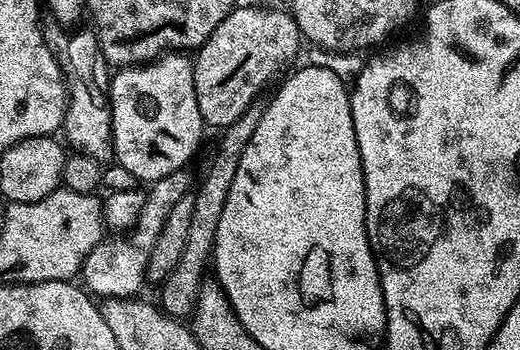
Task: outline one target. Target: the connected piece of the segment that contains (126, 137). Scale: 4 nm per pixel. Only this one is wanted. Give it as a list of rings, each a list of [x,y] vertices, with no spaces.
[[[168,52],[160,54],[158,58],[137,66],[128,66],[119,68],[110,75],[109,78],[109,101],[111,104],[111,148],[113,158],[116,163],[125,168],[129,168],[129,172],[133,172],[133,176],[140,182],[146,184],[154,184],[160,182],[165,176],[169,176],[173,172],[184,169],[188,165],[187,161],[195,154],[195,149],[199,146],[199,141],[203,138],[203,130],[205,131],[205,123],[201,116],[201,108],[197,108],[197,92],[193,84],[193,72],[195,67],[192,59],[183,52]]]

